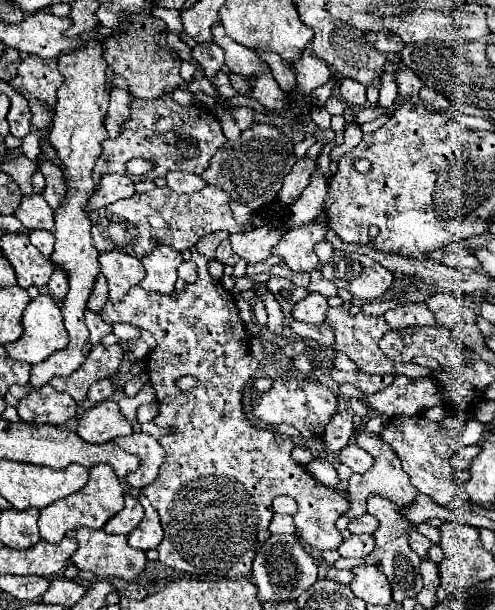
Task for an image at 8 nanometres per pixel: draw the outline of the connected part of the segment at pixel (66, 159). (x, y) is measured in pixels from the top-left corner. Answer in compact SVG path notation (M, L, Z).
M89 40L85 46L71 54L63 54L57 58L57 68L65 76L65 82L57 90L57 104L55 104L55 116L53 116L53 128L47 136L47 142L55 148L59 160L61 160L61 170L67 186L67 194L63 198L63 206L55 210L55 230L53 234L49 230L33 230L29 234L31 244L53 262L53 266L59 266L67 272L69 278L69 292L63 300L61 314L65 322L65 330L71 332L69 344L63 350L57 350L47 358L47 362L33 364L31 370L31 386L37 390L43 384L47 384L53 376L69 376L73 374L81 362L87 358L87 350L91 348L89 342L89 328L85 324L85 306L87 298L95 286L95 280L99 276L99 262L97 256L99 252L93 246L93 238L89 234L89 214L87 214L87 202L95 190L93 182L93 166L101 154L101 142L107 138L105 130L105 114L109 108L109 92L105 90L105 70L107 62L103 60L105 46L101 40Z

